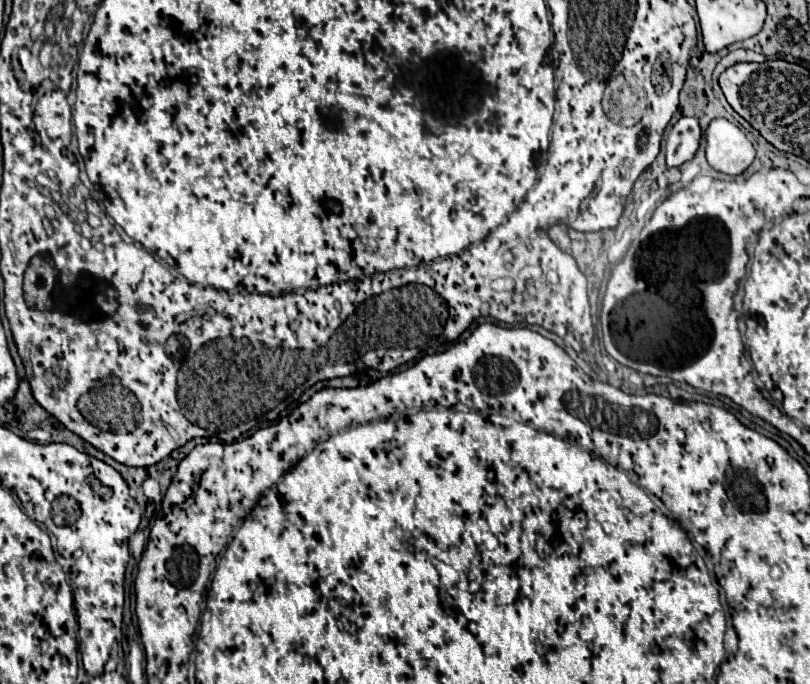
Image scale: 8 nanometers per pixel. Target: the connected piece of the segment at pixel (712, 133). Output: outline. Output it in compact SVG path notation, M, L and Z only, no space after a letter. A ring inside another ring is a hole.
M717 118L707 128L707 162L723 174L739 176L755 160L755 148L729 120Z

